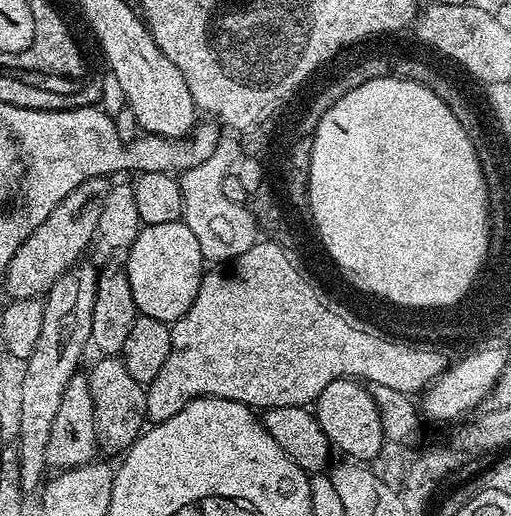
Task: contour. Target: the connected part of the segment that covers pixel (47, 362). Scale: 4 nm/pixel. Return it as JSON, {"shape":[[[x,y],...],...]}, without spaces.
{"shape":[[[80,263],[57,280],[44,298],[44,322],[40,338],[27,358],[23,379],[21,421],[17,435],[17,454],[20,469],[21,493],[25,497],[40,492],[47,472],[46,448],[53,429],[54,416],[65,386],[80,368],[83,353],[89,347],[92,335],[93,305],[95,304],[96,283],[99,269],[94,265]]]}

